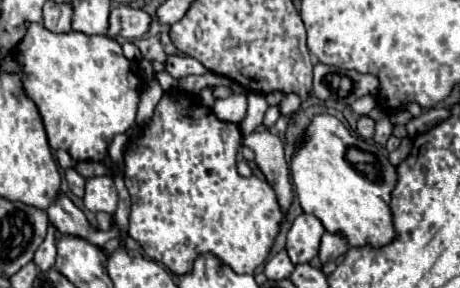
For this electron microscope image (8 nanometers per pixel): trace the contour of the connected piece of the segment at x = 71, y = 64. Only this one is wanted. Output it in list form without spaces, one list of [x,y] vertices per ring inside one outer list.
[[[31,23],[27,35],[19,45],[19,61],[23,67],[25,93],[35,101],[51,149],[65,149],[75,161],[105,161],[109,157],[111,139],[117,133],[125,133],[137,117],[137,105],[141,101],[143,83],[135,61],[127,61],[121,45],[107,35],[85,33],[51,33],[41,23]]]

